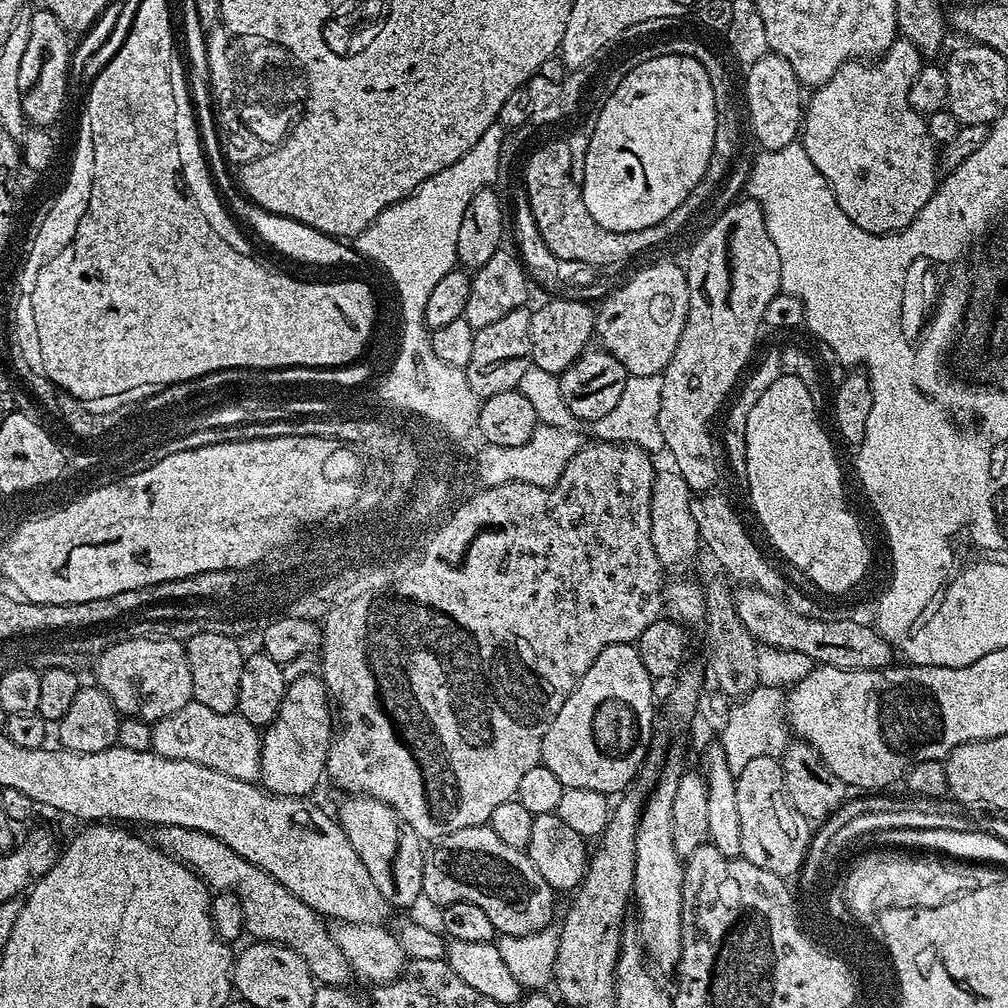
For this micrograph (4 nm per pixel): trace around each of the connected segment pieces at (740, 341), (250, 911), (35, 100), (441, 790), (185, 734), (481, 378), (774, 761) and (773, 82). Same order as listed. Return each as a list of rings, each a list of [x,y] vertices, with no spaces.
[[[743,199],[737,204],[730,205],[701,234],[700,241],[693,246],[692,253],[688,256],[686,271],[690,290],[690,310],[677,350],[662,373],[664,381],[658,422],[664,435],[664,447],[667,455],[672,455],[672,460],[676,463],[673,464],[675,472],[696,494],[704,494],[715,489],[712,487],[720,476],[722,456],[718,451],[717,441],[716,444],[712,441],[712,419],[720,407],[725,407],[724,399],[728,395],[729,399],[741,383],[745,375],[744,367],[747,366],[748,359],[756,348],[756,339],[760,336],[760,324],[762,326],[765,323],[767,306],[782,292],[778,250],[774,247],[774,238],[770,238],[764,211],[755,200]]]
[[[162,824],[151,829],[150,839],[166,856],[172,856],[180,864],[192,869],[209,889],[217,893],[229,890],[236,893],[242,902],[242,914],[247,935],[253,941],[268,940],[272,944],[281,944],[293,948],[310,966],[312,976],[324,986],[344,986],[349,982],[350,969],[348,960],[338,950],[325,917],[318,915],[302,898],[294,898],[282,882],[278,882],[266,870],[257,864],[246,862],[230,846],[218,838],[193,828],[183,828],[173,824]]]
[[[36,10],[33,11],[32,17],[30,18],[30,39],[26,41],[26,54],[22,54],[22,67],[18,72],[18,78],[20,79],[20,86],[22,89],[22,110],[24,111],[25,121],[32,126],[52,126],[56,119],[60,116],[60,111],[64,108],[64,99],[68,96],[68,70],[70,71],[70,65],[73,63],[74,48],[71,44],[68,45],[70,40],[69,32],[64,29],[62,22],[58,22],[58,18],[54,18],[54,14],[47,10]]]
[[[588,442],[570,458],[570,462],[562,471],[562,476],[552,487],[539,488],[536,485],[526,485],[518,481],[510,481],[508,484],[492,487],[481,487],[479,489],[481,492],[477,496],[470,497],[465,504],[464,501],[457,503],[456,513],[445,520],[437,529],[436,536],[432,536],[432,542],[425,544],[427,551],[422,554],[422,557],[404,560],[402,564],[396,563],[396,568],[388,568],[388,572],[380,572],[380,576],[372,576],[372,588],[368,588],[368,596],[360,596],[360,600],[352,600],[352,604],[348,604],[348,608],[338,608],[334,605],[323,618],[318,645],[321,668],[319,671],[322,673],[324,687],[327,688],[329,697],[334,701],[335,711],[338,713],[338,731],[335,733],[332,749],[328,751],[327,779],[330,778],[338,787],[345,788],[345,793],[373,796],[375,800],[386,802],[386,806],[395,808],[402,818],[406,818],[406,822],[410,822],[414,834],[418,834],[421,841],[424,842],[429,842],[428,840],[432,840],[431,842],[439,841],[452,832],[457,832],[463,828],[479,828],[487,825],[490,814],[494,814],[495,808],[502,806],[502,802],[515,797],[524,775],[529,770],[534,770],[534,766],[541,764],[542,738],[546,738],[546,730],[550,730],[550,722],[554,722],[554,718],[558,714],[558,710],[562,710],[566,698],[570,698],[570,694],[578,686],[578,682],[582,682],[582,674],[586,674],[586,670],[590,670],[590,666],[594,666],[594,658],[598,658],[598,654],[602,654],[602,650],[606,650],[606,646],[635,642],[642,634],[642,630],[646,630],[646,626],[661,619],[662,579],[660,580],[660,572],[662,572],[662,565],[658,560],[658,555],[654,552],[650,526],[652,487],[658,471],[657,465],[652,465],[652,462],[654,462],[653,457],[643,448],[636,447],[634,444]]]
[[[195,702],[152,724],[151,751],[167,760],[198,762],[239,780],[259,781],[261,743],[261,729],[246,722],[246,718],[236,712],[215,712]]]
[[[523,307],[510,310],[506,318],[498,318],[498,322],[490,326],[476,329],[474,351],[470,354],[470,362],[463,369],[470,382],[470,390],[475,396],[487,398],[494,394],[519,389],[520,380],[526,374],[526,370],[533,367],[530,346],[531,321],[532,312],[527,307]]]
[[[777,757],[754,758],[735,777],[742,825],[740,856],[754,866],[762,866],[762,870],[770,870],[770,874],[795,877],[808,857],[810,822],[790,802],[783,763]]]
[[[769,52],[767,56],[758,58],[758,62],[747,65],[748,77],[744,80],[744,96],[748,99],[748,120],[752,123],[752,132],[756,135],[756,140],[761,145],[763,151],[773,152],[782,150],[782,146],[790,146],[797,143],[802,132],[802,121],[806,107],[806,96],[802,91],[802,85],[798,74],[790,70],[790,62],[782,58],[777,52]]]

